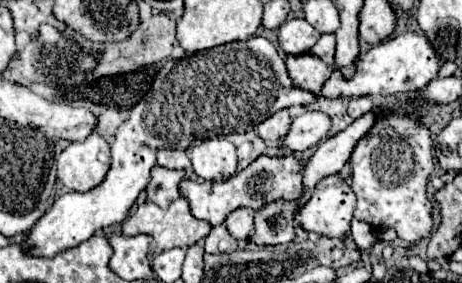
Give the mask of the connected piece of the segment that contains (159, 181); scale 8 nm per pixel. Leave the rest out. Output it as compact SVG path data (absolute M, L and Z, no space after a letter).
M154 165L150 171L150 183L146 185L146 199L166 209L172 201L180 197L178 183L184 179L184 171L172 171L160 165Z

